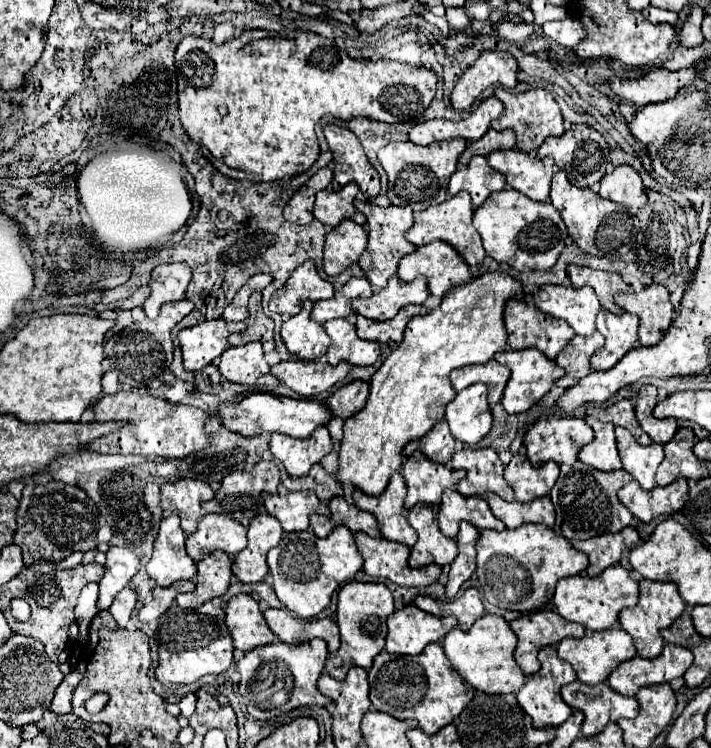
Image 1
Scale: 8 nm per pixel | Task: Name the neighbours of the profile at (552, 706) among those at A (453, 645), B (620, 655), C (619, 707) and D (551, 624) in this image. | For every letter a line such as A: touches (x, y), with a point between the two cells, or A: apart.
A: touches (522, 685)
B: touches (566, 661)
C: touches (561, 694)
D: touches (539, 660)

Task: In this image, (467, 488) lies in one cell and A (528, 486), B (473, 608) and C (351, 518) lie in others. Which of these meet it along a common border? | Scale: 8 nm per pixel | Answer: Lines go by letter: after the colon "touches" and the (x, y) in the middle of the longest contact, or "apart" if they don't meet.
A: touches (508, 483)
B: apart
C: apart

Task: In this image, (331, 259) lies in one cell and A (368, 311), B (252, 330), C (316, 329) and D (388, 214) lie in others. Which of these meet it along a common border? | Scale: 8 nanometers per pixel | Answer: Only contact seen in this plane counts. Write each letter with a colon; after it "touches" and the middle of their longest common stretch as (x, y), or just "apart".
A: apart
B: apart
C: apart
D: touches (367, 243)

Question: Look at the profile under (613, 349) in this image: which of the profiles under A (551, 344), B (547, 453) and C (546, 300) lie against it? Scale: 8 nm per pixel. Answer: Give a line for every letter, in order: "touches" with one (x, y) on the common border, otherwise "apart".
A: apart
B: apart
C: touches (595, 320)

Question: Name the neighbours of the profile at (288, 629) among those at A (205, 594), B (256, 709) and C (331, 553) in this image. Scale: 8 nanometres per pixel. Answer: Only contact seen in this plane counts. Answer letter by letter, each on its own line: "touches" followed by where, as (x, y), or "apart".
A: apart
B: touches (306, 641)
C: touches (298, 616)

